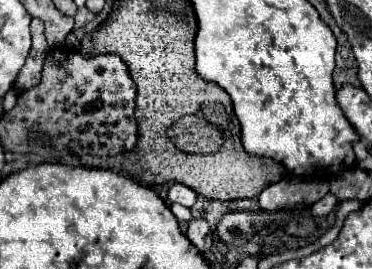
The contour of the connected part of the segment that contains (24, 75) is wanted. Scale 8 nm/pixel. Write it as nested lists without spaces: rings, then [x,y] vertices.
[[[32,19],[30,27],[32,27],[32,49],[16,79],[18,91],[30,89],[40,81],[40,71],[42,71],[42,63],[44,63],[44,55],[48,47],[46,37],[44,37],[44,23],[40,19]]]

